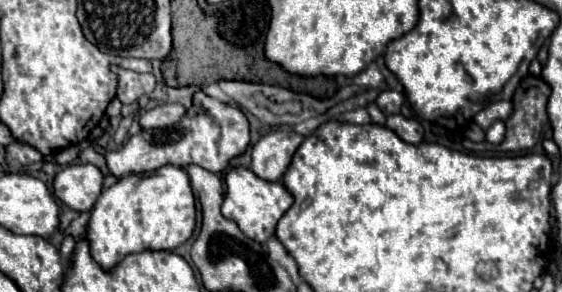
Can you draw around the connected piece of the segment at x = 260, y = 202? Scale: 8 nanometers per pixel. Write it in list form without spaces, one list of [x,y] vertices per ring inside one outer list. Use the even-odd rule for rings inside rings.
[[[233,167],[227,171],[225,175],[225,197],[223,197],[223,205],[221,205],[221,213],[223,217],[235,221],[241,231],[259,243],[265,243],[267,239],[275,237],[275,225],[281,219],[281,215],[293,205],[293,197],[289,195],[289,191],[283,187],[283,183],[271,183],[265,181],[261,177],[257,177],[251,169],[245,167]]]

